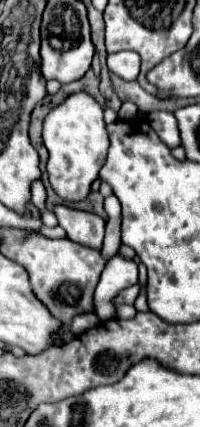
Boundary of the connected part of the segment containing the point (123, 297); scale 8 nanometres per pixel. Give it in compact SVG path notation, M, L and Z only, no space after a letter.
M133 284L133 286L125 288L125 290L121 290L121 294L117 294L117 298L113 298L113 304L121 304L121 302L133 304L137 294L139 294L139 284Z

